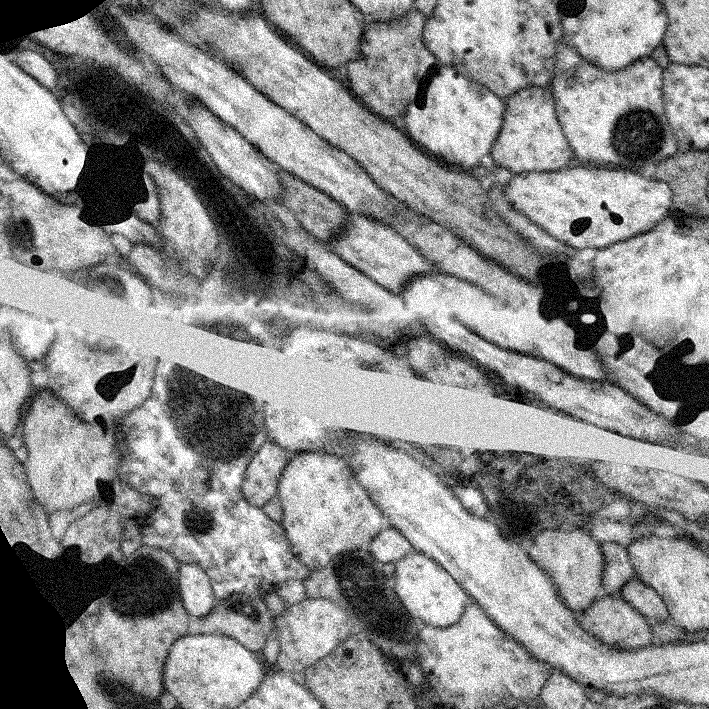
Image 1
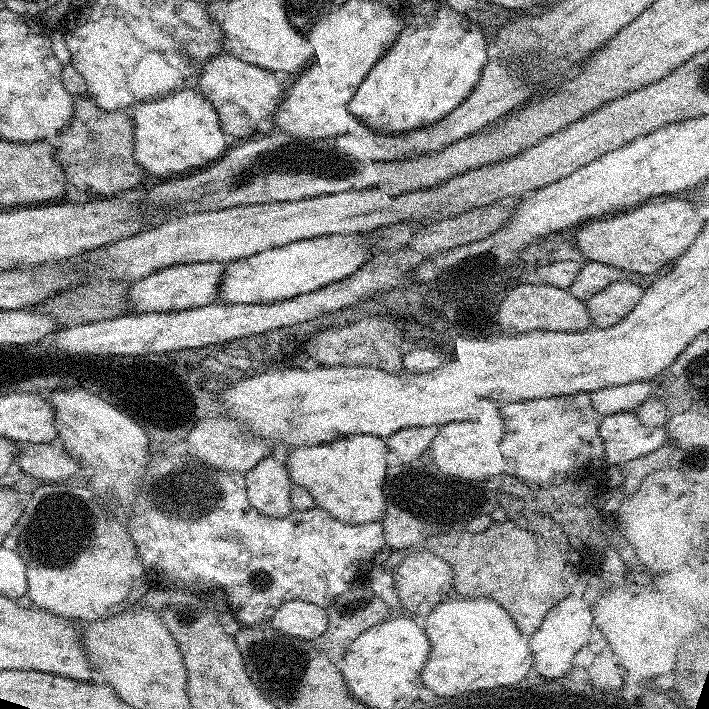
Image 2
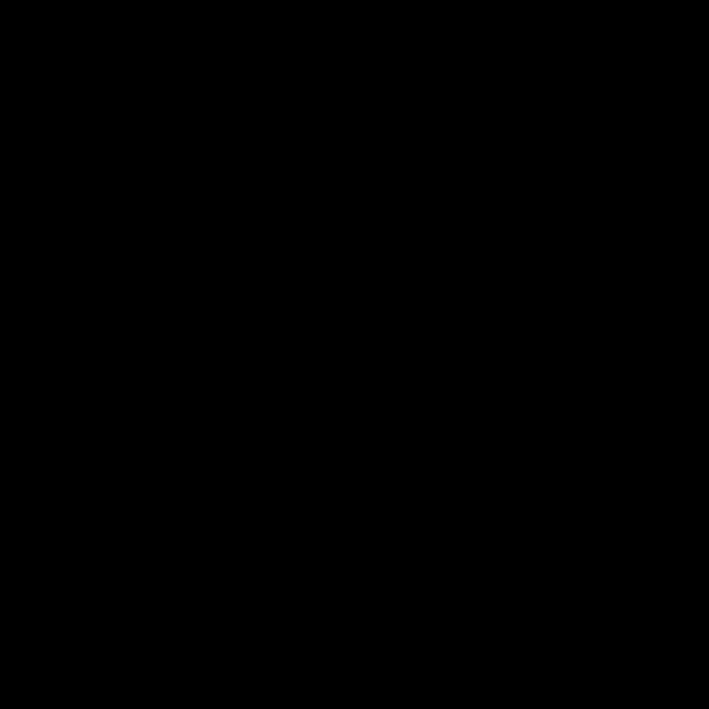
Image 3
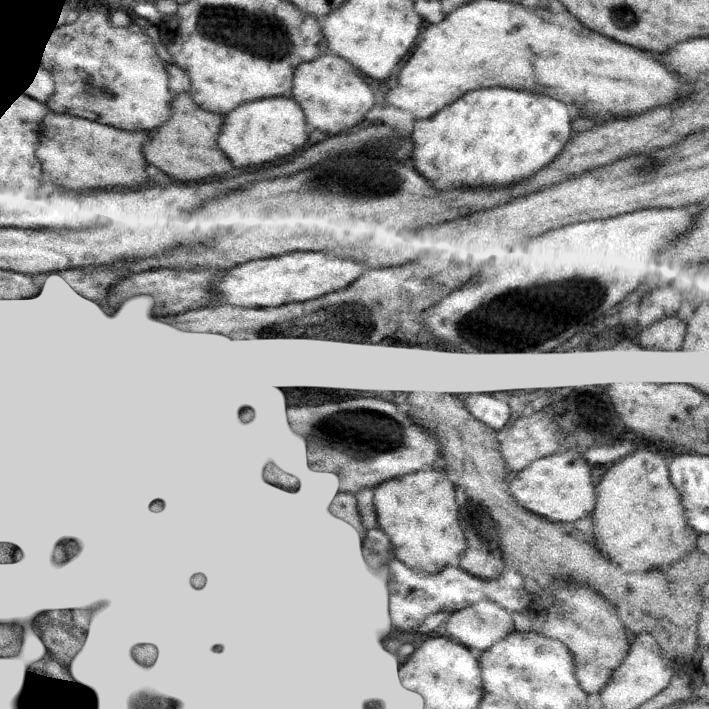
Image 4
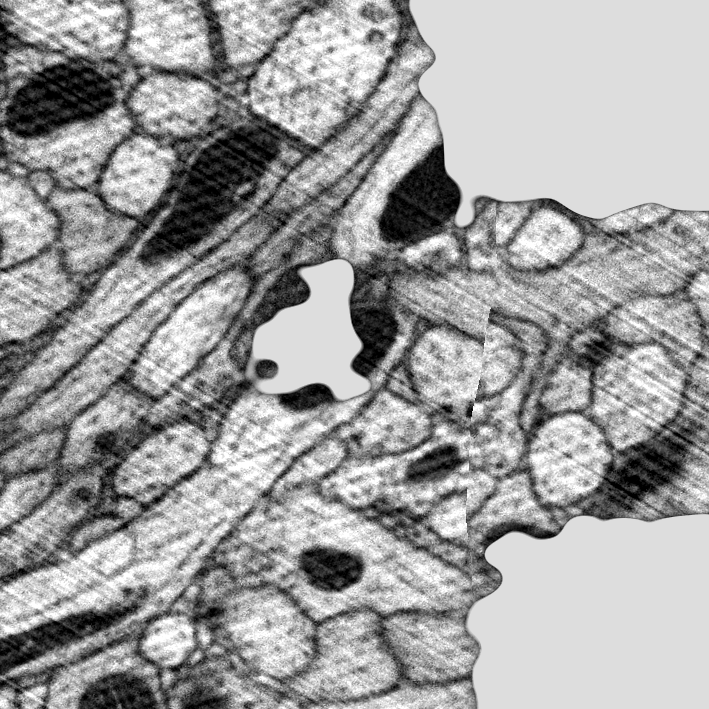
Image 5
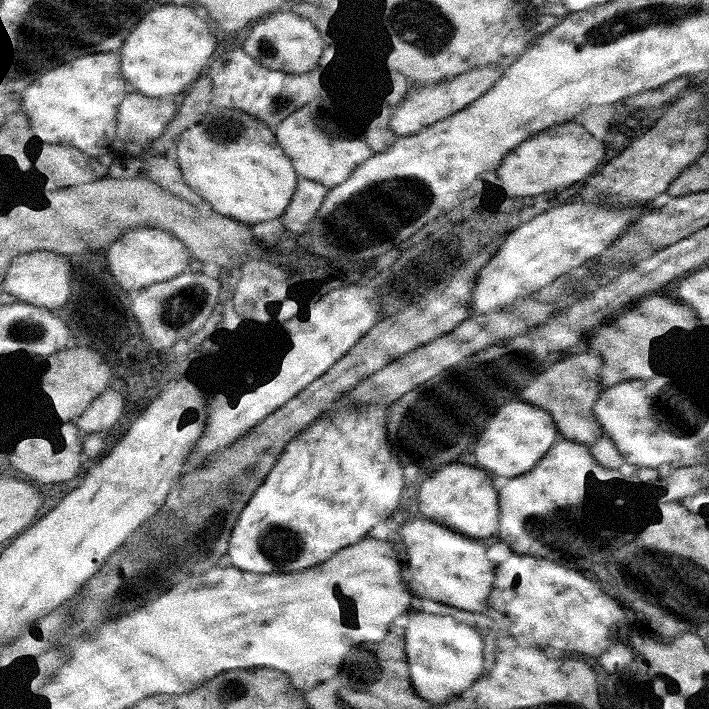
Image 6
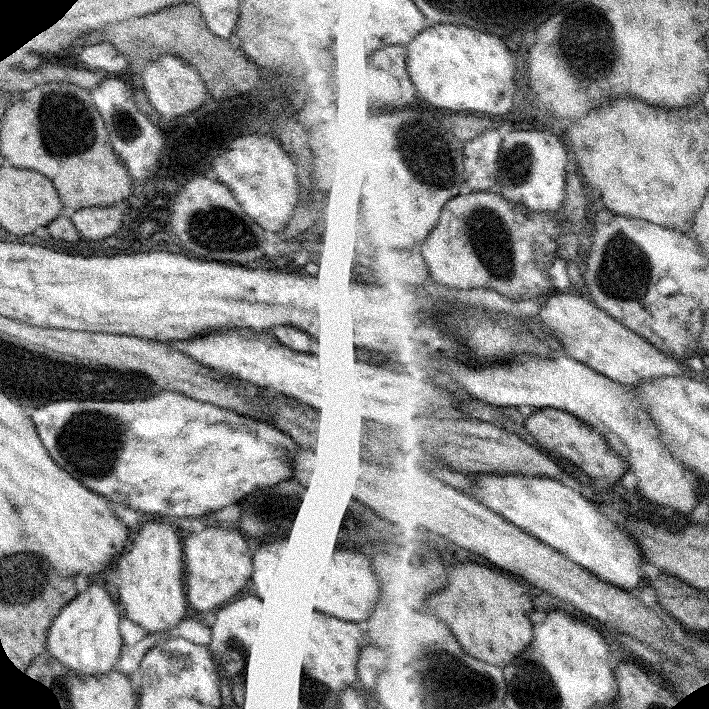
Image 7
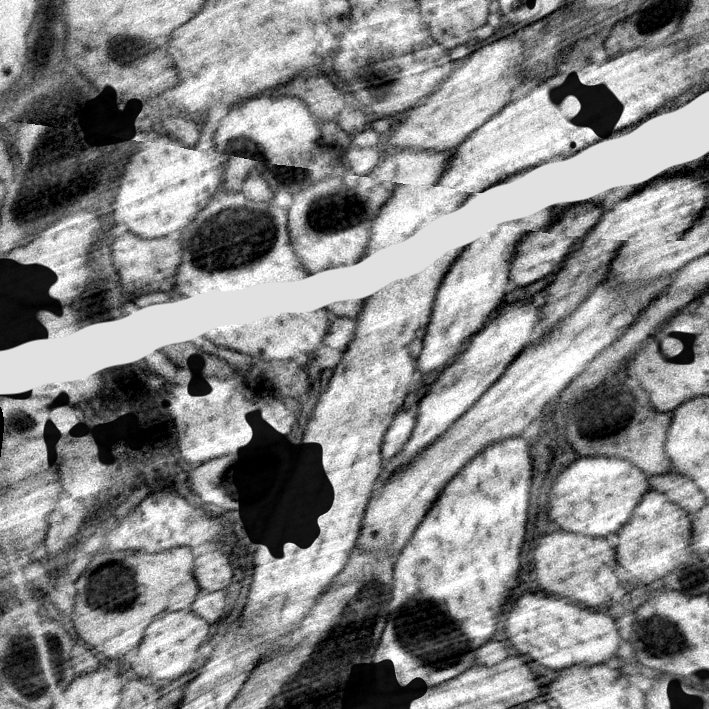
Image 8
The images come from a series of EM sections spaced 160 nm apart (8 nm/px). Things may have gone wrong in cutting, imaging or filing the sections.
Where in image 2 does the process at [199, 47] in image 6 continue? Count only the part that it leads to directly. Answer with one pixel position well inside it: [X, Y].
[381, 665]

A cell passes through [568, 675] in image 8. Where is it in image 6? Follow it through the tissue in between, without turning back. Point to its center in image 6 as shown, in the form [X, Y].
[446, 658]

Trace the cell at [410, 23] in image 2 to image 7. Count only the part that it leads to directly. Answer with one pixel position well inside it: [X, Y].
[173, 456]

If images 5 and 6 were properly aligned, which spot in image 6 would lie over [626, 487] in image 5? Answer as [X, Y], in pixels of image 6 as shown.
[113, 5]

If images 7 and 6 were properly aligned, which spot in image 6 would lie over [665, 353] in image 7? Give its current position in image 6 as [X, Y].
[514, 43]

